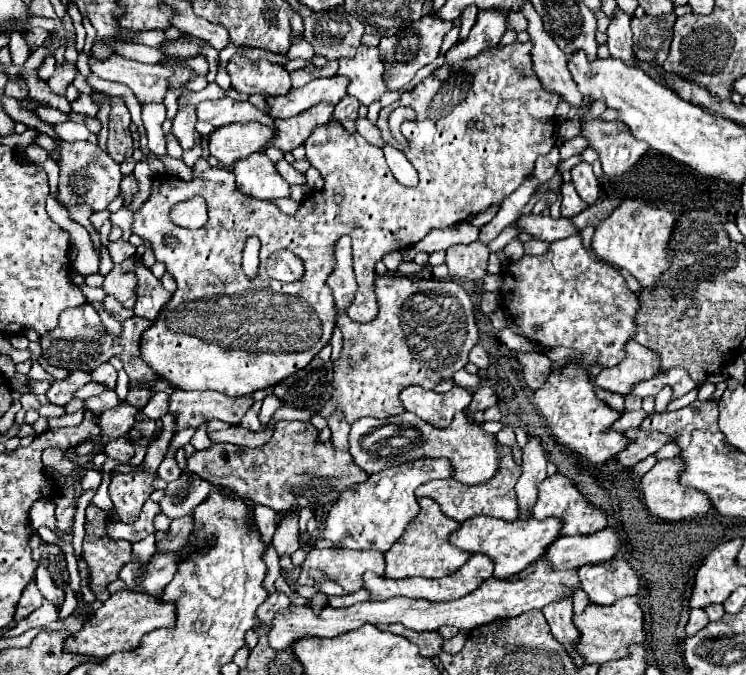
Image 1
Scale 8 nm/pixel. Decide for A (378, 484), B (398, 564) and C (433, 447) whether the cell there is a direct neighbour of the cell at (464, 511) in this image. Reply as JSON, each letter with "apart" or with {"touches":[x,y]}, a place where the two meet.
{"A":{"touches":[428,481]},"B":{"touches":[439,508]},"C":{"touches":[488,479]}}

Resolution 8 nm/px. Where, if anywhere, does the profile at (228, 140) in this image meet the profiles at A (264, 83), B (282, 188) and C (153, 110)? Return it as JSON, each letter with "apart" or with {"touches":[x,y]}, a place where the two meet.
{"A":"apart","B":{"touches":[246,158]},"C":"apart"}

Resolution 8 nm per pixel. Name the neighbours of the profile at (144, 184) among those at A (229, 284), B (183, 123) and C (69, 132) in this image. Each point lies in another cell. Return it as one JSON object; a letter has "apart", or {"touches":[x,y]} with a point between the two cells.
{"A":{"touches":[148,197]},"B":"apart","C":"apart"}

